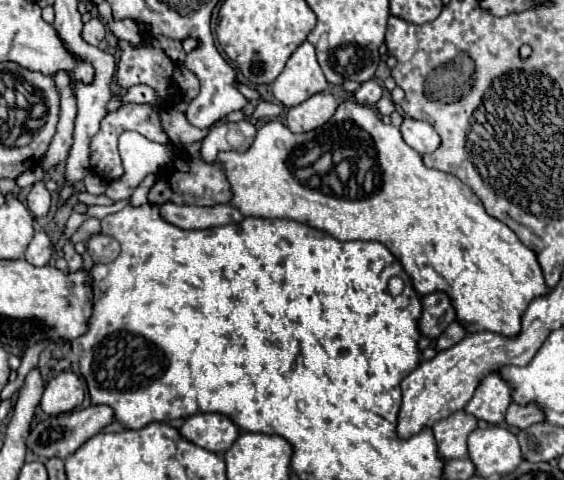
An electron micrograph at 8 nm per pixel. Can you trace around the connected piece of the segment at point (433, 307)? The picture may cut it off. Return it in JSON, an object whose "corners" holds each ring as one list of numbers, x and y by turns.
{"corners":[[434,292,422,298,422,316,418,320,422,336,436,340,442,334,442,330,446,330,446,326,454,320,456,314,446,294]]}

